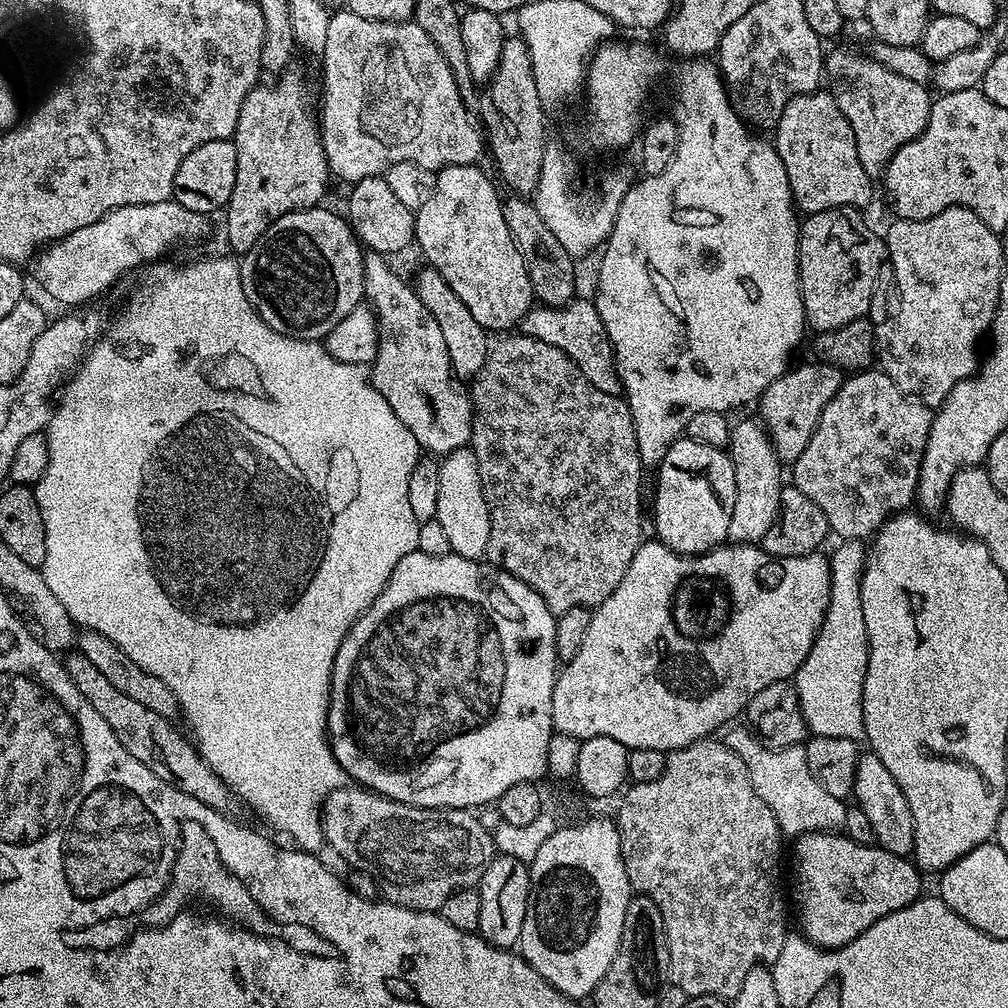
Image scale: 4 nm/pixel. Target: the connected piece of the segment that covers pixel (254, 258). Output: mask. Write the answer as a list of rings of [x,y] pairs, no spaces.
[[[324,207],[286,213],[238,260],[246,298],[262,322],[283,336],[323,341],[364,300],[365,249],[347,219]]]

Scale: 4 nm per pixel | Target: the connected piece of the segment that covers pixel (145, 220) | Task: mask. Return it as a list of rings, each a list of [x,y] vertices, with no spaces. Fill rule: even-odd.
[[[163,200],[162,202],[150,202],[149,204],[139,204],[138,206],[122,206],[118,210],[110,210],[110,214],[106,214],[102,218],[98,218],[98,222],[90,222],[90,226],[82,226],[78,230],[74,230],[74,234],[66,234],[61,238],[45,247],[43,251],[35,257],[34,265],[36,264],[36,280],[40,283],[40,288],[52,300],[57,300],[60,304],[72,304],[68,306],[84,306],[95,296],[100,296],[119,276],[124,276],[127,272],[135,270],[139,264],[144,264],[147,260],[156,260],[166,248],[172,248],[175,244],[188,244],[191,240],[200,240],[208,232],[209,217],[205,213],[198,210],[186,210],[186,206],[179,204],[177,200]]]

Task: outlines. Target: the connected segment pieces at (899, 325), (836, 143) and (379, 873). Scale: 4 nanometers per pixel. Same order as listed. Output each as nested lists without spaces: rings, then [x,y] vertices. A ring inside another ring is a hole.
[[[947,208],[942,210],[942,214],[934,214],[934,218],[925,220],[898,220],[893,219],[892,225],[886,231],[886,260],[892,263],[892,272],[896,275],[896,288],[900,291],[900,309],[896,312],[896,317],[889,324],[879,325],[876,328],[876,351],[878,364],[882,371],[896,383],[907,395],[917,399],[922,404],[929,406],[939,406],[944,403],[944,399],[954,390],[958,382],[962,382],[966,377],[973,376],[978,367],[978,356],[976,360],[976,347],[985,339],[986,333],[991,329],[992,319],[996,313],[996,303],[1000,297],[1000,279],[1006,270],[1004,264],[1004,248],[1000,245],[1001,237],[995,232],[991,232],[968,208]]]
[[[817,90],[790,98],[790,102],[786,102],[782,110],[779,122],[774,125],[774,132],[774,147],[778,158],[782,158],[782,166],[786,166],[786,178],[792,191],[792,199],[801,213],[811,214],[831,208],[864,210],[871,202],[873,177],[868,176],[866,170],[862,170],[862,162],[858,162],[854,130],[850,130],[850,122],[846,122],[846,114],[838,110],[838,102],[831,92]]]
[[[345,786],[334,790],[324,799],[324,807],[320,814],[320,825],[324,831],[324,838],[327,847],[333,848],[342,859],[349,865],[349,869],[357,872],[365,872],[376,879],[379,891],[384,892],[389,901],[395,902],[398,906],[409,908],[415,912],[439,912],[440,907],[446,902],[446,898],[450,898],[450,894],[454,894],[463,888],[470,888],[479,885],[482,874],[486,870],[486,866],[492,861],[494,855],[494,836],[491,831],[484,829],[484,824],[479,820],[479,815],[473,814],[471,811],[462,808],[419,808],[418,806],[410,806],[403,804],[397,800],[388,800],[385,796],[380,796],[376,792],[369,792],[366,788],[359,786]]]

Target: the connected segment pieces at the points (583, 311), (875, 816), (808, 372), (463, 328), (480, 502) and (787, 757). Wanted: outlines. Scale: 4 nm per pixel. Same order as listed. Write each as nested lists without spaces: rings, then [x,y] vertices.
[[[574,298],[569,304],[560,308],[533,306],[522,317],[518,325],[525,336],[533,336],[542,342],[550,342],[550,346],[558,346],[586,374],[586,378],[598,390],[611,396],[617,395],[618,377],[616,374],[616,356],[612,352],[612,343],[608,341],[606,330],[602,326],[602,318],[598,314],[595,303],[591,299]]]
[[[871,750],[865,753],[865,756],[863,753],[856,757],[852,787],[855,807],[860,808],[862,814],[866,814],[866,819],[870,821],[870,826],[874,826],[874,838],[879,847],[895,856],[911,857],[914,846],[914,822],[910,806],[906,802],[906,794],[902,794],[898,782],[894,782],[890,770],[886,770],[882,758],[878,758]]]
[[[823,362],[815,363],[800,365],[797,363],[789,367],[788,371],[774,378],[770,386],[766,386],[758,401],[758,409],[760,408],[758,416],[764,427],[768,429],[769,436],[772,437],[776,456],[788,466],[796,461],[802,450],[806,450],[806,442],[810,442],[826,402],[830,402],[830,398],[838,394],[842,383],[841,369]]]
[[[424,266],[424,269],[417,274],[416,280],[414,279],[414,287],[422,306],[426,306],[430,314],[434,314],[434,322],[438,322],[442,330],[442,339],[446,342],[446,354],[450,354],[453,376],[461,382],[471,381],[480,373],[488,357],[489,333],[474,319],[474,314],[466,310],[466,302],[462,302],[462,298],[458,298],[458,294],[450,290],[450,282],[446,282],[446,278],[442,278],[442,274],[438,274],[436,268]]]
[[[471,447],[459,448],[439,461],[438,506],[436,521],[446,533],[452,547],[451,555],[478,560],[484,556],[486,542],[490,542],[490,510],[478,474],[478,458]]]
[[[729,727],[723,733],[722,742],[730,750],[734,750],[734,754],[742,758],[742,762],[746,762],[746,770],[750,774],[754,790],[758,790],[758,798],[762,798],[762,802],[770,806],[785,837],[795,838],[817,830],[843,829],[846,818],[845,801],[834,798],[834,794],[828,793],[822,782],[818,782],[818,778],[810,774],[803,747],[770,748],[761,741],[760,736],[736,727]]]

